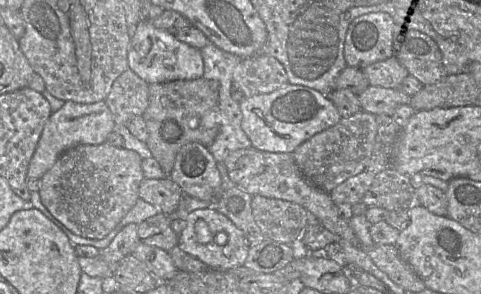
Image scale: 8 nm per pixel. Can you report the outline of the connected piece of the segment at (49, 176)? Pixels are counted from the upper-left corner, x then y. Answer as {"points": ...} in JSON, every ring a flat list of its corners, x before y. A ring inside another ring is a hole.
{"points":[[107,141,97,145,76,145,63,152,40,179,42,204,73,234,92,240,105,238,132,209,139,199,139,186,144,180,143,158,134,150,116,147]]}

